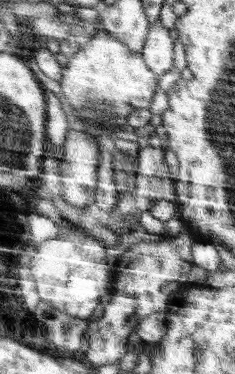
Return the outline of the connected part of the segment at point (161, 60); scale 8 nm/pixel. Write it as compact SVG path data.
M159 19L150 24L146 43L141 48L141 57L157 77L164 75L174 67L174 35Z

